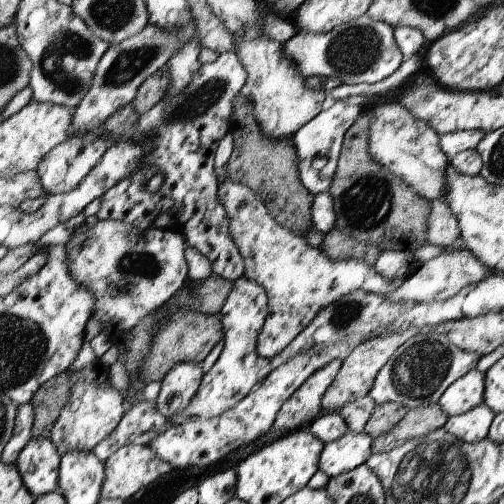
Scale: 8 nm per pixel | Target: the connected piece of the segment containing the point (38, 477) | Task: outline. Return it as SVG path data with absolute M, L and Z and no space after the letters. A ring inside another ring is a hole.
M49 438L30 439L17 460L17 468L35 498L59 490L61 455Z

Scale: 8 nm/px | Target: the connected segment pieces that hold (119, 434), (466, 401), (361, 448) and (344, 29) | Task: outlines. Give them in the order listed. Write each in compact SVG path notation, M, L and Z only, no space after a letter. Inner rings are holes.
M137 401L125 411L125 418L113 434L106 436L93 452L105 461L123 446L149 445L156 436L164 434L172 426L172 422L158 412L157 404Z
M472 369L455 380L442 393L438 402L440 408L451 417L480 406L484 402L484 377L485 373Z
M348 431L342 438L325 444L321 469L329 477L344 475L360 467L373 454L373 437L369 433Z
M365 15L338 24L326 34L298 31L284 43L286 56L294 61L302 76L335 78L342 85L374 84L392 76L405 59L395 39L394 28Z

